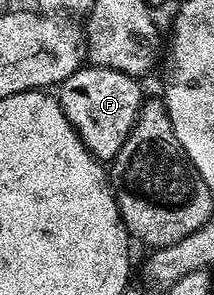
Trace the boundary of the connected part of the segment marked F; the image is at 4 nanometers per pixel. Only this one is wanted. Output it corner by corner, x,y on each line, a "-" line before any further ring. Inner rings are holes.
82,64
67,79
63,79
55,96
63,107
63,115
79,135
79,139
96,155
102,163
112,162
113,157
123,147
129,129
135,127
135,119
143,104
142,82
123,71
111,67

